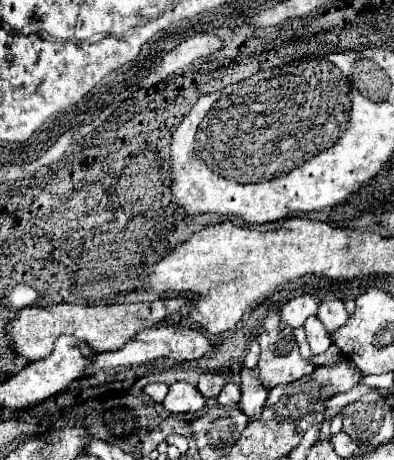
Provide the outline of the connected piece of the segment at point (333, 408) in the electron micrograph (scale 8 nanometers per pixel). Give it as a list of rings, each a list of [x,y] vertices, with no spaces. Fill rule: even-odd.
[[[347,392],[347,394],[333,396],[333,398],[327,402],[327,412],[325,412],[325,416],[335,416],[335,414],[345,406],[345,404],[349,404],[349,400],[351,400],[349,392]]]

